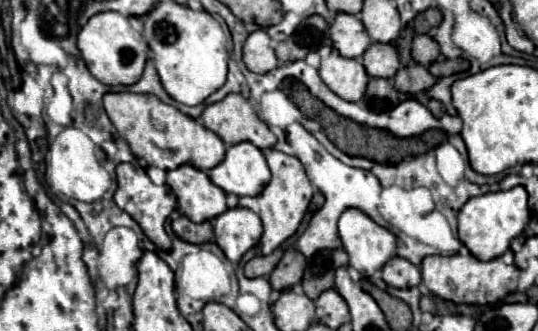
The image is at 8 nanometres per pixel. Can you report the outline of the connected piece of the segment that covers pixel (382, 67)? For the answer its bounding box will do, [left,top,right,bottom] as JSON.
[362,44,400,78]

